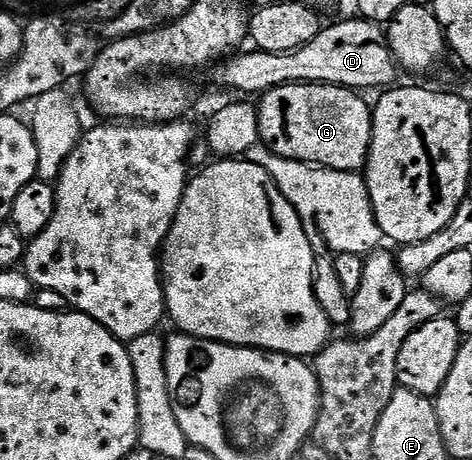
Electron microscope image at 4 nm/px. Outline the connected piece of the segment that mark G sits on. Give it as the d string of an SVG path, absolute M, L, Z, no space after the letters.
M296 82L260 95L261 142L279 158L323 166L326 170L364 171L373 143L373 112L360 93L346 86Z

